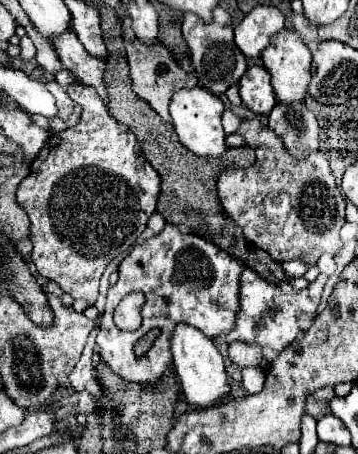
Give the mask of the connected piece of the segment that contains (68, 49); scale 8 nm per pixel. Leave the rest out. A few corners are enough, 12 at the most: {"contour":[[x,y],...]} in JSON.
{"contour":[[74,32],[54,38],[62,66],[94,86],[108,104],[104,62],[90,56]]}

